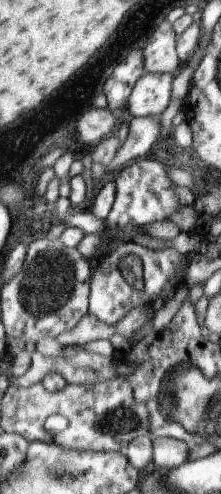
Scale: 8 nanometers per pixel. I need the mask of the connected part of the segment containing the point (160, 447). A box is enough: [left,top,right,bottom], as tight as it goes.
[152,437,189,469]

